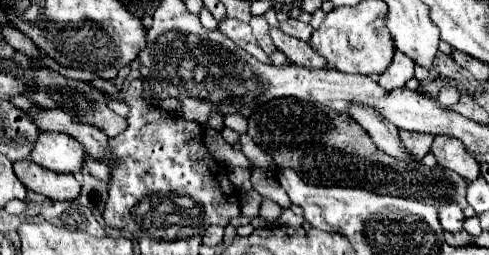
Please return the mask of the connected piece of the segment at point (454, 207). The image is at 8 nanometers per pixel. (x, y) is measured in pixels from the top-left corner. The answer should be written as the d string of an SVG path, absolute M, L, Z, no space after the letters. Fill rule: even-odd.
M450 202L450 204L444 204L440 210L438 210L438 218L440 218L440 224L446 232L460 232L462 226L464 226L464 212L458 204Z

